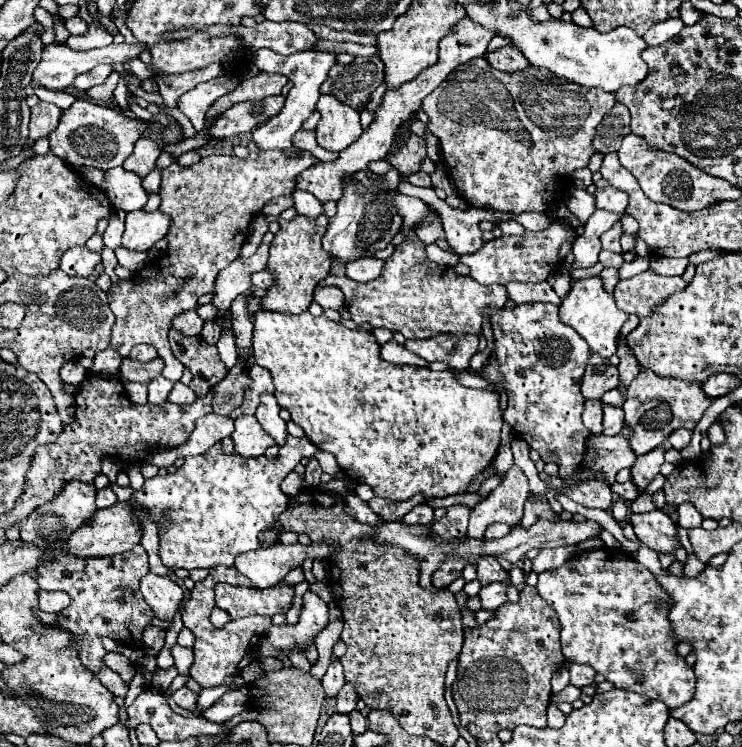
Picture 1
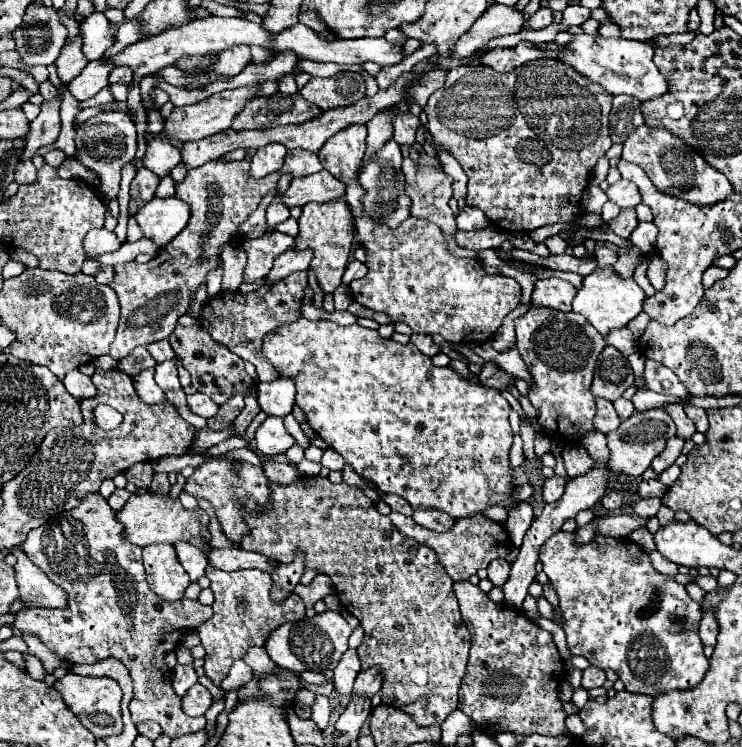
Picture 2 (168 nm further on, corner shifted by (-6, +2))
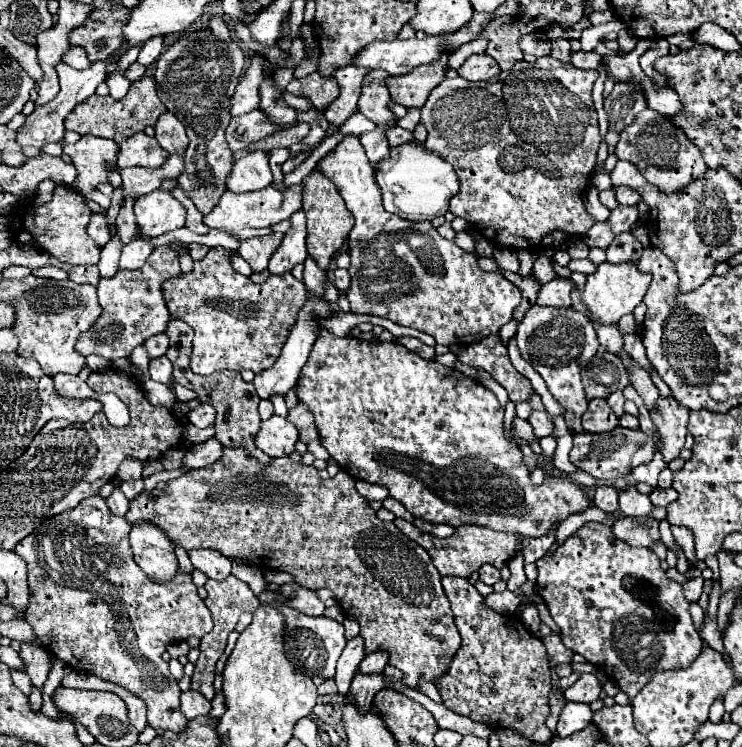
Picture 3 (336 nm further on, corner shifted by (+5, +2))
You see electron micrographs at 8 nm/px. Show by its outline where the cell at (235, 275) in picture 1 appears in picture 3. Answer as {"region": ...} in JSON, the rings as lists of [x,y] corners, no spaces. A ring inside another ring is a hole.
{"region":[[[270,233],[266,237],[244,239],[238,253],[248,261],[248,265],[252,267],[254,273],[262,273],[266,269],[266,265],[268,265],[268,259],[278,249],[282,237],[284,237],[282,233]]]}

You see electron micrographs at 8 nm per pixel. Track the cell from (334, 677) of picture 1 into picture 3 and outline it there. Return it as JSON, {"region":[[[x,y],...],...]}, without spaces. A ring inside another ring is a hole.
{"region":[[[354,637],[354,639],[350,639],[346,643],[346,647],[344,647],[344,651],[342,651],[340,659],[338,659],[338,665],[336,665],[334,681],[338,685],[340,695],[348,693],[352,677],[356,675],[358,665],[360,665],[362,659],[364,659],[364,641],[360,637]]]}

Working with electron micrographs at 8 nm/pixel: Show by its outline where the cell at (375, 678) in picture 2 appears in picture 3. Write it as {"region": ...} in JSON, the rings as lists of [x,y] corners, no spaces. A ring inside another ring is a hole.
{"region":[[[374,651],[374,653],[368,653],[362,663],[360,663],[360,673],[382,673],[384,667],[388,665],[388,653],[384,651]]]}

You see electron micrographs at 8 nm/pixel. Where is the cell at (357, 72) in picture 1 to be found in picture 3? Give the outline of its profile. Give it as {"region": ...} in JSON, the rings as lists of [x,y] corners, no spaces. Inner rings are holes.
{"region":[[[316,71],[304,79],[292,79],[286,91],[308,99],[316,109],[324,111],[340,95],[340,85],[334,77],[320,77],[320,73]]]}

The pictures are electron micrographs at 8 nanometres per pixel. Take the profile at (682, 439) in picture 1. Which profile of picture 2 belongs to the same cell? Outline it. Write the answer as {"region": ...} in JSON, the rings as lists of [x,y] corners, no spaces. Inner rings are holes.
{"region":[[[667,403],[667,405],[663,405],[663,407],[667,407],[667,413],[671,415],[673,423],[677,425],[677,435],[689,439],[689,437],[695,433],[695,425],[693,425],[691,419],[685,415],[683,407],[681,407],[679,403]]]}

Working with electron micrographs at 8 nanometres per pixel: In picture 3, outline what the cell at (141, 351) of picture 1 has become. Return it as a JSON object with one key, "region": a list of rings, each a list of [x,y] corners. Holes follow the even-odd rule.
{"region":[[[160,333],[160,335],[156,335],[156,337],[150,337],[150,339],[144,343],[144,347],[146,347],[146,351],[148,351],[148,357],[150,357],[150,359],[156,359],[156,357],[160,357],[160,355],[166,353],[166,349],[168,349],[168,337],[166,337],[164,333]]]}

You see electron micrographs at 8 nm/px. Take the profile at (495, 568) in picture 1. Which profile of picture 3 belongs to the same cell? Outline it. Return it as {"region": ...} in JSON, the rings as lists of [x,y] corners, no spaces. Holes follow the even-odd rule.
{"region":[[[482,565],[478,575],[480,575],[480,581],[484,581],[486,585],[494,585],[496,581],[500,581],[500,571],[494,565]]]}

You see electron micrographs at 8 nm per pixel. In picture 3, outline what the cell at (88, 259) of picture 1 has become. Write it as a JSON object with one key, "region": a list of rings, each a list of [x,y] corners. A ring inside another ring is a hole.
{"region":[[[92,215],[90,223],[88,223],[88,235],[96,241],[98,247],[104,247],[110,239],[110,229],[108,229],[108,223],[102,215]]]}

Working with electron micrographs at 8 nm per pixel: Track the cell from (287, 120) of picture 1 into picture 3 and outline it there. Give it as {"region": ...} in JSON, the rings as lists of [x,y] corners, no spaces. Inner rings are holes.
{"region":[[[254,151],[240,157],[226,179],[226,187],[234,193],[256,191],[268,185],[272,185],[272,171],[268,165],[268,155],[264,151]]]}

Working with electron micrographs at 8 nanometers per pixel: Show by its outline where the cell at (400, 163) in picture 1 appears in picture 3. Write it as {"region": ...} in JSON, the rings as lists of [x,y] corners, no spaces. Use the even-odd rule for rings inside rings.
{"region":[[[362,83],[362,95],[358,101],[358,109],[376,125],[396,125],[396,117],[390,109],[390,95],[386,85],[380,83]]]}

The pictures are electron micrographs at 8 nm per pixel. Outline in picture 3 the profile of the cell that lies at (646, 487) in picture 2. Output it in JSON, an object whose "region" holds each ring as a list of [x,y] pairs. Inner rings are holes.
{"region":[[[656,487],[656,489],[652,489],[650,493],[648,493],[648,497],[650,497],[650,501],[654,503],[654,505],[660,505],[660,507],[666,507],[666,505],[670,505],[674,499],[676,499],[676,491],[674,489],[660,489],[660,487]]]}

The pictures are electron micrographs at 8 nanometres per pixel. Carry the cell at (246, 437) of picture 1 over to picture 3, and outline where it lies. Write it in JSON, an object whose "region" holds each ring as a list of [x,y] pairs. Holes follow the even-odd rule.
{"region":[[[272,415],[262,421],[260,431],[256,435],[256,447],[262,449],[270,457],[284,457],[294,451],[294,443],[298,441],[298,429],[284,417]]]}

